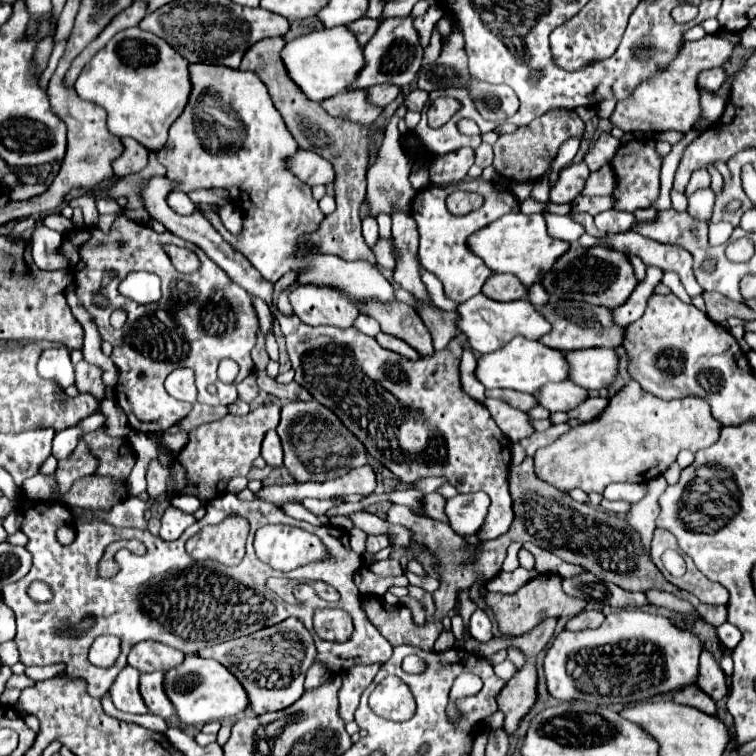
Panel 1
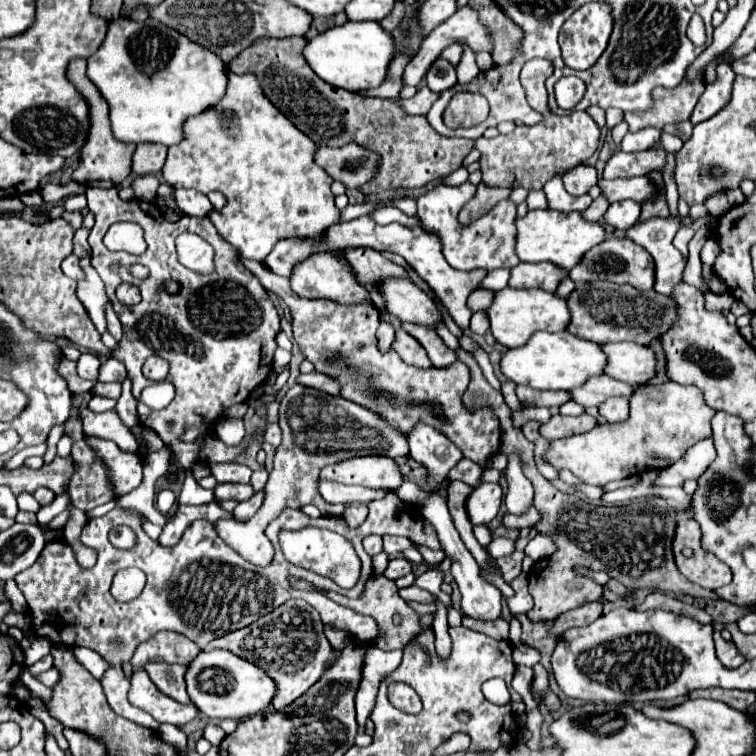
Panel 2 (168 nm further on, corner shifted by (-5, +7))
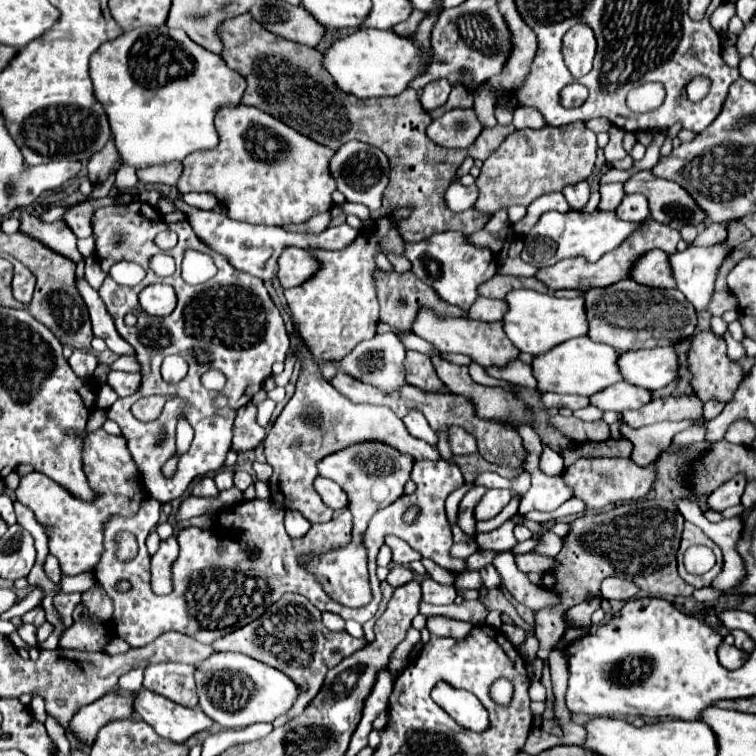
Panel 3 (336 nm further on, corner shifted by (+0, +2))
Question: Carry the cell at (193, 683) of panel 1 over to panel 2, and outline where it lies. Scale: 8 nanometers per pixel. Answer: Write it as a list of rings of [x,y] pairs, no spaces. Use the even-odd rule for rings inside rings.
[[[226,649],[200,651],[196,659],[188,663],[184,679],[186,679],[190,701],[198,707],[202,715],[216,721],[244,719],[256,715],[270,705],[276,693],[274,681],[264,671],[260,671],[260,667],[254,667],[254,663],[246,663],[244,659],[232,655]]]

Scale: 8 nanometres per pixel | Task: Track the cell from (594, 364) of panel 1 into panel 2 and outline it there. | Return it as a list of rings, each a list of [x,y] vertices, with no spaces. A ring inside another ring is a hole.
[[[606,343],[602,345],[602,351],[606,353],[606,375],[612,379],[618,379],[622,383],[630,385],[644,385],[652,375],[654,375],[654,353],[638,343]]]

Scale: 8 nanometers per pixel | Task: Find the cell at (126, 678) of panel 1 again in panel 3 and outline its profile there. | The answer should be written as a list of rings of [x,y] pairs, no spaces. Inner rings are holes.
[[[141,688],[135,698],[135,712],[143,718],[161,738],[185,742],[193,734],[211,728],[215,722],[201,712],[201,708],[185,708],[159,694]]]

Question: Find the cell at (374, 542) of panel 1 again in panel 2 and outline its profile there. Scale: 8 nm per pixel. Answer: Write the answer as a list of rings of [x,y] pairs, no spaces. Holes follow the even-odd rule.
[[[384,535],[382,541],[384,541],[384,553],[388,557],[398,557],[402,549],[414,547],[408,537],[398,537],[398,535]]]

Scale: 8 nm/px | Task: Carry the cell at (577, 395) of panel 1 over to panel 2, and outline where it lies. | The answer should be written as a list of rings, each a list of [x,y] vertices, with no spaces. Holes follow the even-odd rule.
[[[598,375],[594,379],[588,379],[582,387],[576,387],[574,391],[570,391],[570,395],[572,395],[572,401],[576,401],[582,407],[598,407],[600,403],[616,395],[630,397],[632,391],[634,389],[628,383],[616,381],[606,375]]]

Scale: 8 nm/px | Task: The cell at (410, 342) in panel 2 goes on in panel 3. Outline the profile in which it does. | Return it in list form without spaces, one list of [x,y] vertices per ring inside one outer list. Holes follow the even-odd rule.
[[[407,350],[405,370],[407,370],[407,382],[417,386],[421,392],[443,392],[445,390],[429,356],[415,352],[415,350]]]

